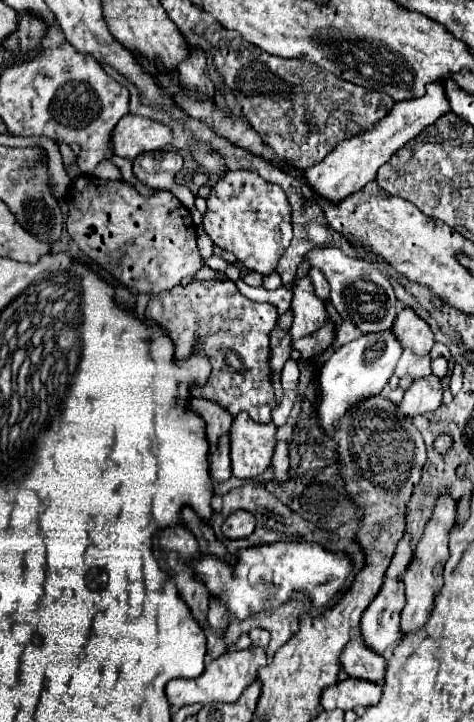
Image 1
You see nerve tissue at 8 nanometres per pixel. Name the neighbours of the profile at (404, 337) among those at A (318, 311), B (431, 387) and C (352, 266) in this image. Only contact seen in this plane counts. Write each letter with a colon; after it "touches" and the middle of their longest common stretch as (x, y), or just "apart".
A: apart
B: apart
C: touches (394, 318)

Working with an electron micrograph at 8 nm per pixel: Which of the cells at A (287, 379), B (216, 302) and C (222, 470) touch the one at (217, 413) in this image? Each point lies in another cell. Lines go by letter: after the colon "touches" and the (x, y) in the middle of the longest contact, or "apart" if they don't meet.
A: apart
B: touches (215, 402)
C: touches (219, 438)

